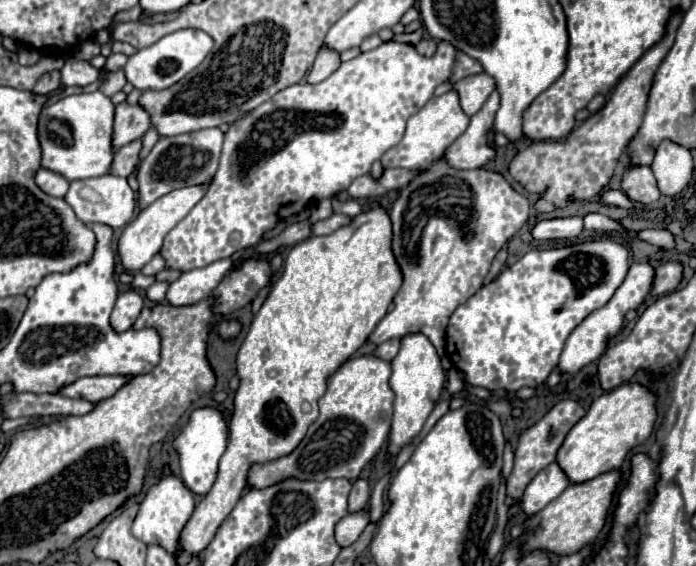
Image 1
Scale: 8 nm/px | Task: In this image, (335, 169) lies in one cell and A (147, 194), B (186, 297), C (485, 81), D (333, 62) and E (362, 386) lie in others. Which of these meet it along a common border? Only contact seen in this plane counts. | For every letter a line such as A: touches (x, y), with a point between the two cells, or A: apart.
A: touches (219, 157)
B: touches (205, 265)
C: touches (439, 85)
D: touches (326, 78)
E: apart

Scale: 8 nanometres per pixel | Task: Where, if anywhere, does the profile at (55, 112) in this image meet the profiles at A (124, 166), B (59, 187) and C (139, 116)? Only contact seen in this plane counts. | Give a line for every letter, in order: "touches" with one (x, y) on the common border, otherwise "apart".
A: touches (112, 161)
B: touches (56, 173)
C: touches (113, 129)

